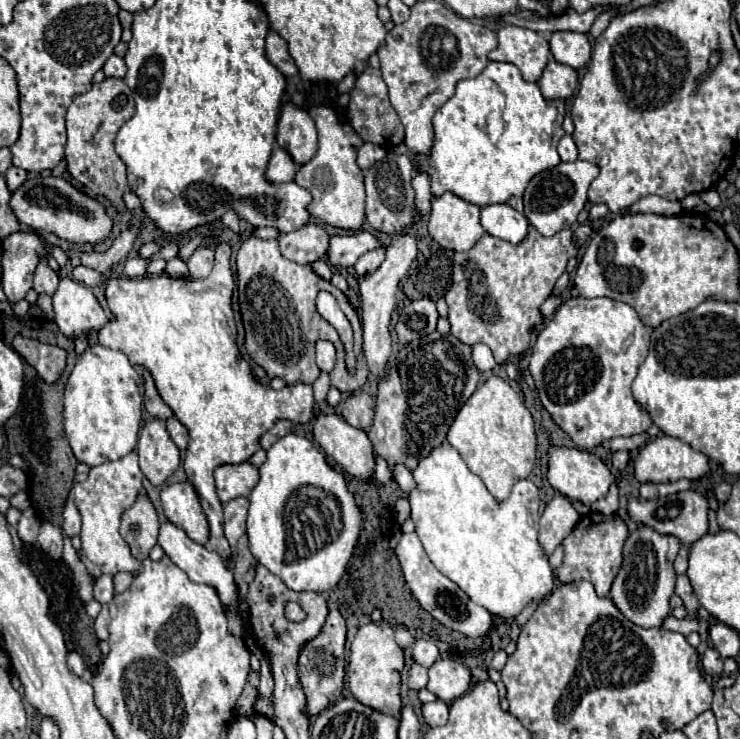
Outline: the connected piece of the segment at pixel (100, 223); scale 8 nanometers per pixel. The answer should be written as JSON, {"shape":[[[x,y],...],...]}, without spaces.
{"shape":[[[28,177],[12,193],[10,207],[24,227],[48,231],[60,239],[68,239],[74,243],[102,243],[112,231],[112,221],[106,215],[104,205],[74,189],[66,179],[58,177]]]}

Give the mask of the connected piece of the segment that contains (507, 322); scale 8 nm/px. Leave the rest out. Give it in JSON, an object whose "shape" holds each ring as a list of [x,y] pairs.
{"shape":[[[530,223],[528,235],[516,245],[484,233],[482,239],[472,249],[454,253],[452,285],[444,297],[448,303],[448,321],[452,325],[452,335],[466,345],[476,345],[476,343],[488,345],[498,363],[506,363],[508,359],[524,355],[530,349],[534,331],[544,321],[540,305],[552,295],[554,283],[566,271],[568,259],[576,255],[578,255],[578,245],[574,243],[574,231],[570,227],[556,233],[554,237],[544,237]]]}

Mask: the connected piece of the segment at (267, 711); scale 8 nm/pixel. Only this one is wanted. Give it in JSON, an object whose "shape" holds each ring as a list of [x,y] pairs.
{"shape":[[[258,695],[256,701],[254,701],[256,713],[258,713],[258,715],[264,715],[264,717],[268,717],[268,719],[272,719],[272,707],[274,707],[272,699],[260,699],[260,695]]]}

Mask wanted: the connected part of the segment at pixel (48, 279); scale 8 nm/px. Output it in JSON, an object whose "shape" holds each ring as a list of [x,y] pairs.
{"shape":[[[46,259],[40,261],[38,269],[36,269],[36,275],[34,275],[34,291],[38,295],[54,295],[56,293],[56,287],[58,287],[58,273],[54,273],[48,265],[46,265]]]}

